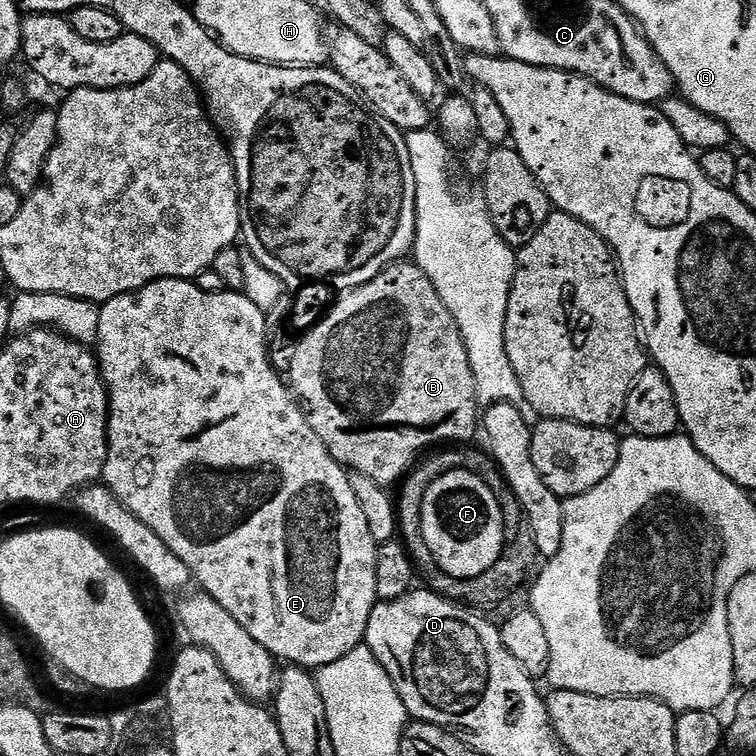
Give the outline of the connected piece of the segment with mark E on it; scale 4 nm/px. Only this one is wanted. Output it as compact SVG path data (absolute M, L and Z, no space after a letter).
M155 280L137 292L105 300L100 305L98 338L94 345L96 363L100 365L110 401L108 457L102 480L139 520L146 522L146 526L150 526L150 530L154 530L154 534L158 534L158 538L162 538L162 542L182 558L182 562L186 562L195 583L200 583L204 587L201 589L212 596L214 602L218 602L222 610L226 610L226 614L230 614L230 618L234 618L238 626L258 642L258 646L265 648L277 661L319 670L330 662L338 662L338 658L365 643L366 626L378 603L374 582L378 545L370 534L370 526L366 526L358 498L354 498L345 465L339 464L322 438L314 434L305 409L294 399L281 373L279 376L272 369L272 360L268 357L268 327L266 313L258 310L258 306L254 306L243 292L225 290L206 294L206 290L198 290L191 280Z

